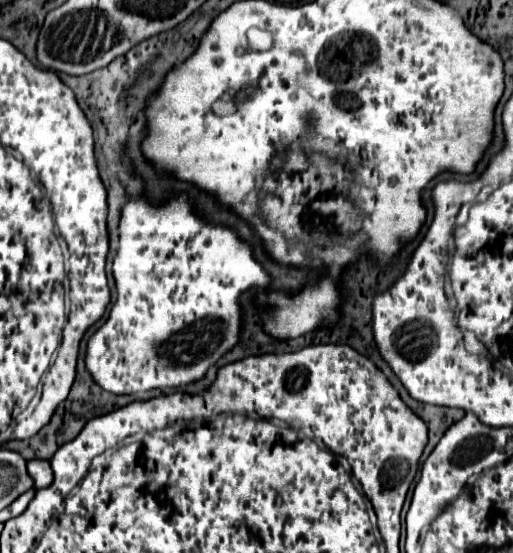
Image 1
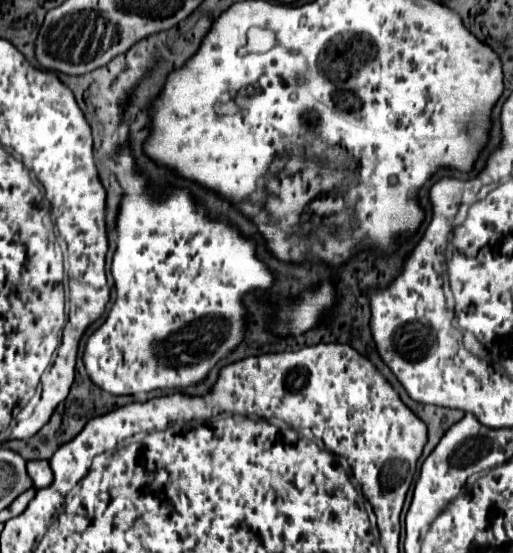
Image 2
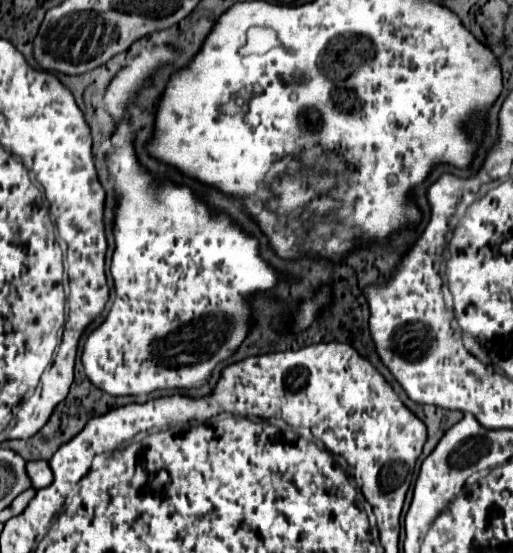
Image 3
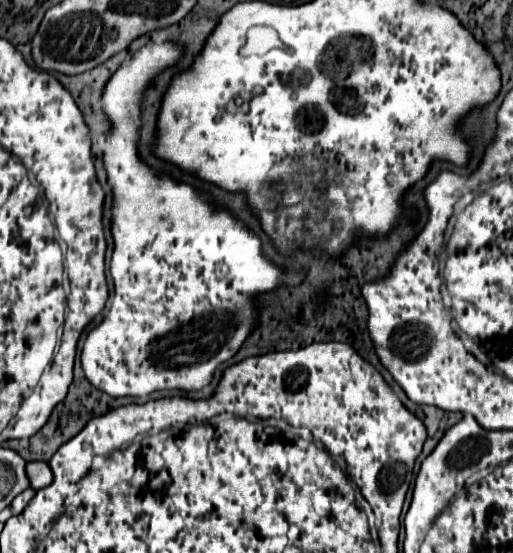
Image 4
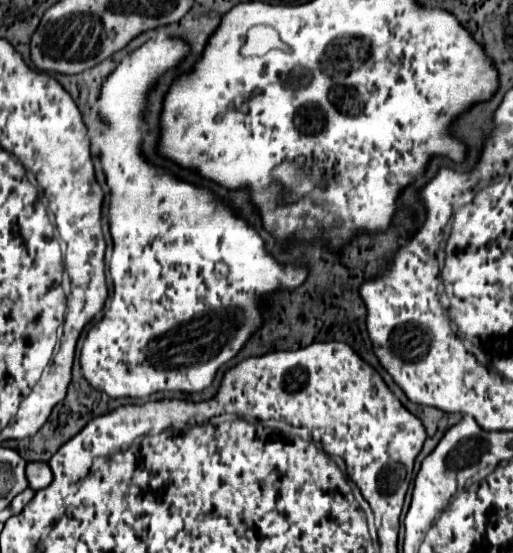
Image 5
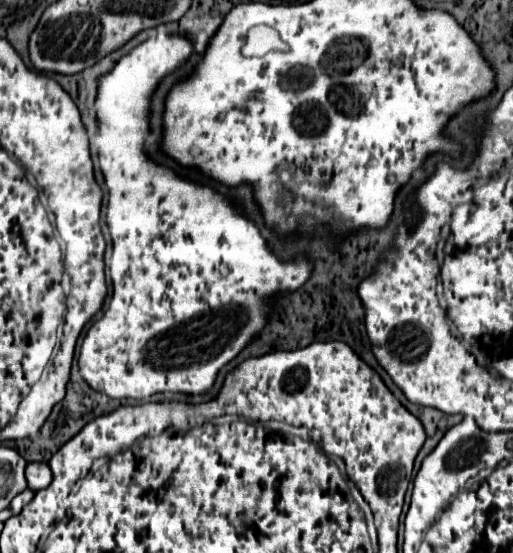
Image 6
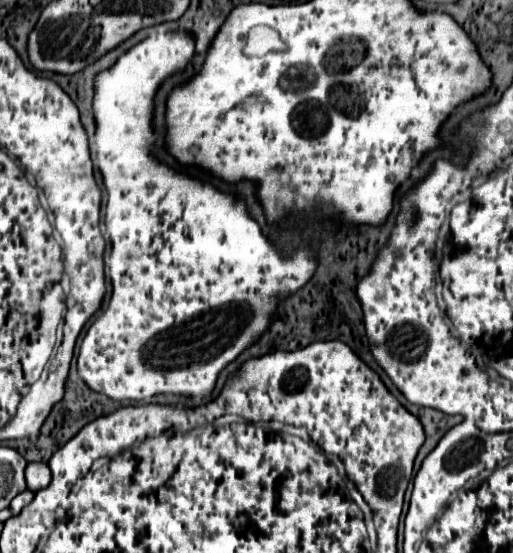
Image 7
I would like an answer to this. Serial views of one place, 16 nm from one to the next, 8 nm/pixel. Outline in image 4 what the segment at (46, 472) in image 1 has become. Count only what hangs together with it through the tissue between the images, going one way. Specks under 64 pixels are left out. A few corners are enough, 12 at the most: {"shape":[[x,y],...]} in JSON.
{"shape":[[28,462],[28,474],[34,490],[52,482],[48,462]]}

